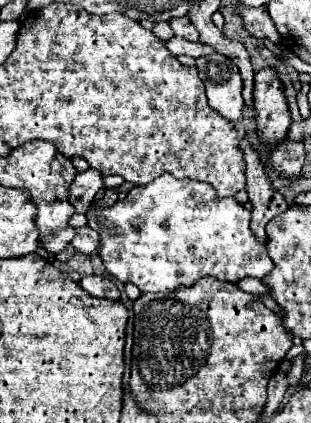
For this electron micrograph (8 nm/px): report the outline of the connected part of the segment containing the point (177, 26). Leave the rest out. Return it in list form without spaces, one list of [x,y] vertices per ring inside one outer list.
[[[180,18],[180,20],[170,20],[170,26],[176,36],[182,36],[186,40],[198,40],[198,30],[190,24],[190,18]]]

